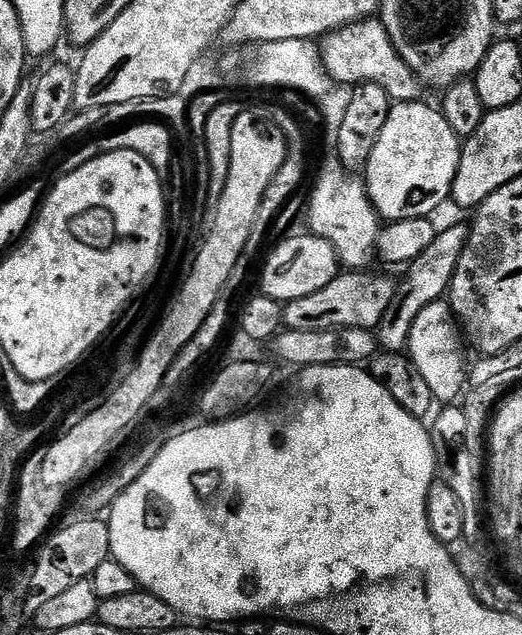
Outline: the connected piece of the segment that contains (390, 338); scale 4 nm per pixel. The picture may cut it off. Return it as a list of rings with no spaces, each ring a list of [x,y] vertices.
[[[443,226],[432,241],[432,245],[428,245],[424,253],[410,260],[405,268],[406,276],[403,277],[402,283],[400,279],[397,284],[394,300],[388,305],[384,317],[376,328],[376,338],[381,350],[402,351],[410,342],[412,321],[416,321],[416,317],[420,315],[420,309],[424,309],[424,305],[435,303],[437,299],[443,298],[449,292],[450,282],[460,259],[460,253],[466,244],[467,234],[465,226],[446,228]]]

